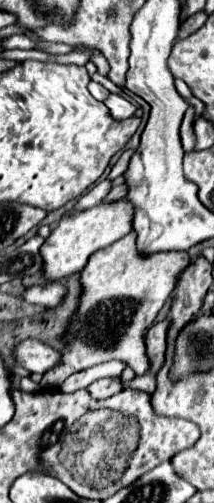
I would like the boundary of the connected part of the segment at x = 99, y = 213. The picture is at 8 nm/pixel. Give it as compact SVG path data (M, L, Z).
M126 199L112 201L112 203L100 203L82 213L62 217L56 229L50 233L50 237L42 245L46 279L56 281L72 273L80 273L86 267L86 261L94 251L112 245L114 241L122 239L124 235L132 231L132 219L134 219L134 205Z

